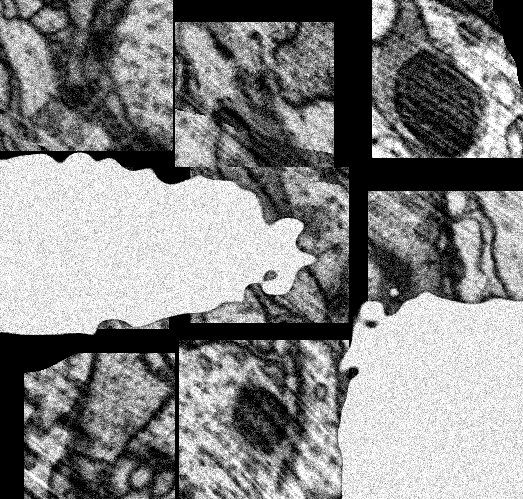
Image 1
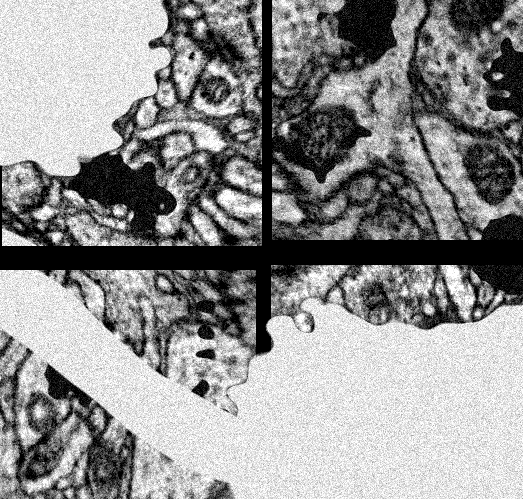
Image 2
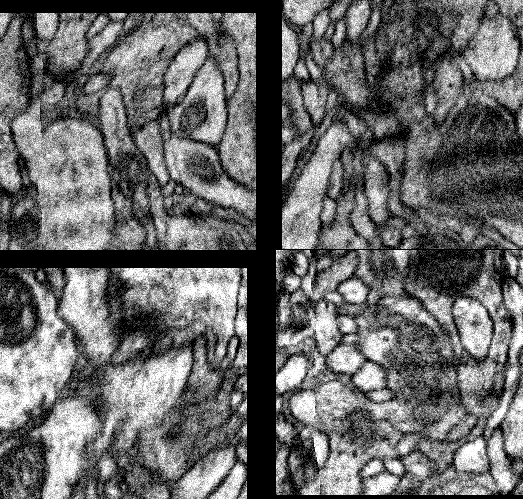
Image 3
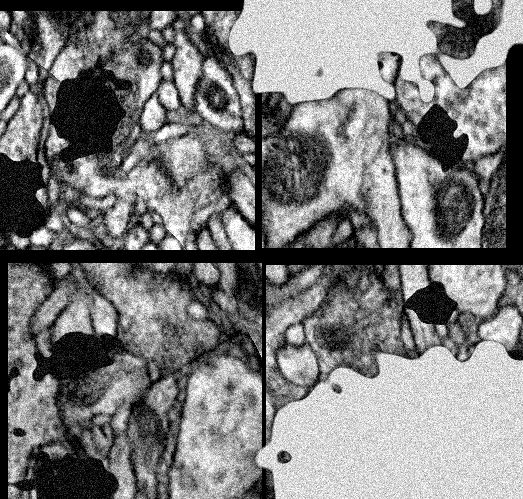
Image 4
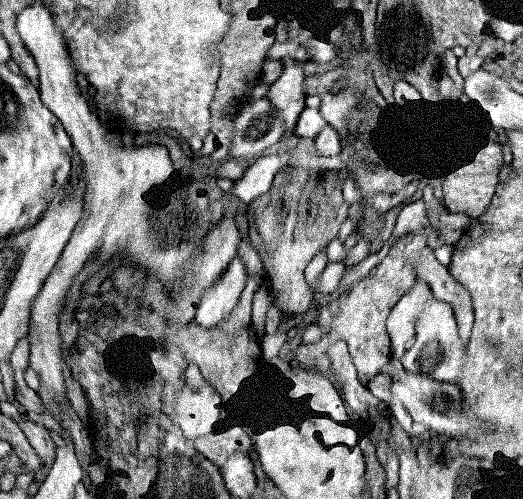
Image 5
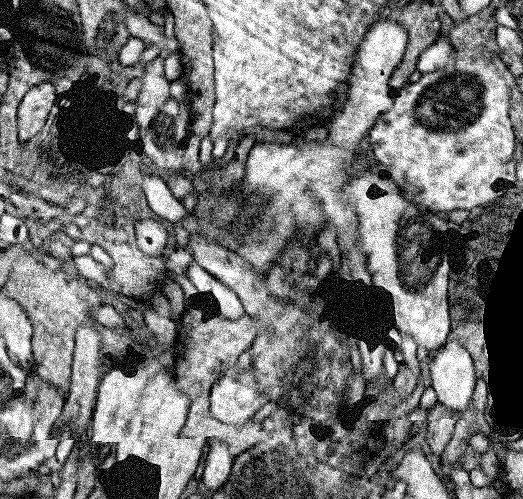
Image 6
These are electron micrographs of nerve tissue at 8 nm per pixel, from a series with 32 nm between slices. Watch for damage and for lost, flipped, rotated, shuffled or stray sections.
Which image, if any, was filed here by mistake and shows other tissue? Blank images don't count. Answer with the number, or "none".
1

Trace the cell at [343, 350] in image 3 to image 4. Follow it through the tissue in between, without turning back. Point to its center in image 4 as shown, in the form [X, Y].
[169, 94]

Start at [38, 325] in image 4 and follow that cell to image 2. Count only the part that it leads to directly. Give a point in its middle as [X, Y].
[8, 365]

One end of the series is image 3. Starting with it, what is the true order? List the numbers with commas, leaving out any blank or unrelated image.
3, 6, 5, 2, 4

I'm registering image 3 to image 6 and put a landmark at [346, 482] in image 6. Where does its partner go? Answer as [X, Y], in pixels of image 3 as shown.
[403, 140]

